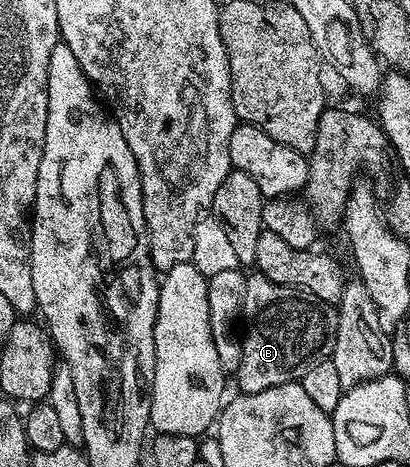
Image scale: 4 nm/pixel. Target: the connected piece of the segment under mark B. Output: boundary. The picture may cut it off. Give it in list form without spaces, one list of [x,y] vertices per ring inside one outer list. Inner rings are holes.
[[[254,271],[246,278],[246,294],[242,304],[241,316],[246,321],[246,334],[240,337],[242,358],[238,361],[238,385],[242,393],[259,393],[274,385],[281,385],[291,380],[290,373],[301,374],[303,368],[319,356],[322,344],[327,344],[332,333],[332,322],[336,317],[333,304],[323,303],[305,292],[289,285],[276,285],[263,273]]]

